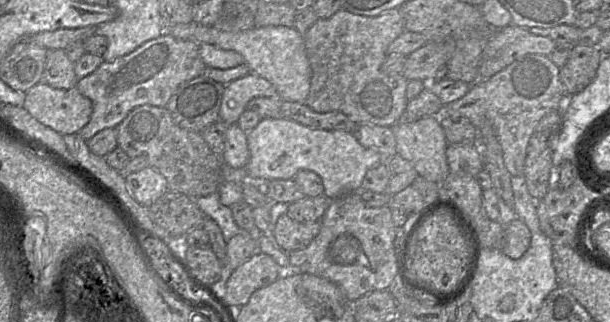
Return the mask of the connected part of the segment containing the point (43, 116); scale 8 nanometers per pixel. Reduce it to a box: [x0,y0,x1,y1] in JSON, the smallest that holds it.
[23,82,93,136]

